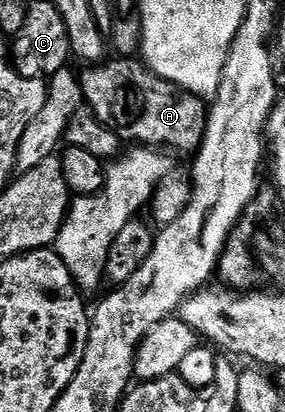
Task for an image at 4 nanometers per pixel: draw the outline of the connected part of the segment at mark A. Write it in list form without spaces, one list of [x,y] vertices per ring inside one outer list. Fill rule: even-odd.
[[[114,60],[92,64],[81,73],[79,85],[83,89],[86,108],[120,138],[132,137],[135,140],[132,142],[143,147],[176,149],[188,155],[198,153],[207,126],[208,102],[161,79],[142,60]]]

